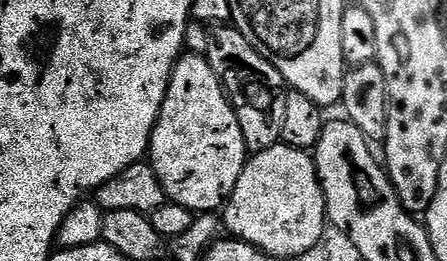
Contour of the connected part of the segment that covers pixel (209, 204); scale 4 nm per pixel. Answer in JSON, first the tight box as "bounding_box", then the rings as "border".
{"bounding_box":[147,54,247,213],"border":[[[182,54],[177,60],[177,64],[173,66],[171,73],[171,81],[167,89],[167,97],[163,101],[163,109],[157,118],[157,124],[153,126],[153,135],[149,139],[149,149],[147,152],[148,162],[153,164],[155,173],[159,177],[159,181],[165,190],[165,198],[170,203],[178,203],[183,205],[187,210],[194,213],[217,213],[228,203],[231,193],[235,189],[235,185],[239,181],[239,173],[243,173],[247,152],[245,142],[243,141],[243,129],[239,125],[239,121],[235,117],[235,109],[229,104],[229,97],[225,94],[225,87],[221,84],[221,78],[215,73],[215,69],[211,69],[209,60],[203,55]]]}

